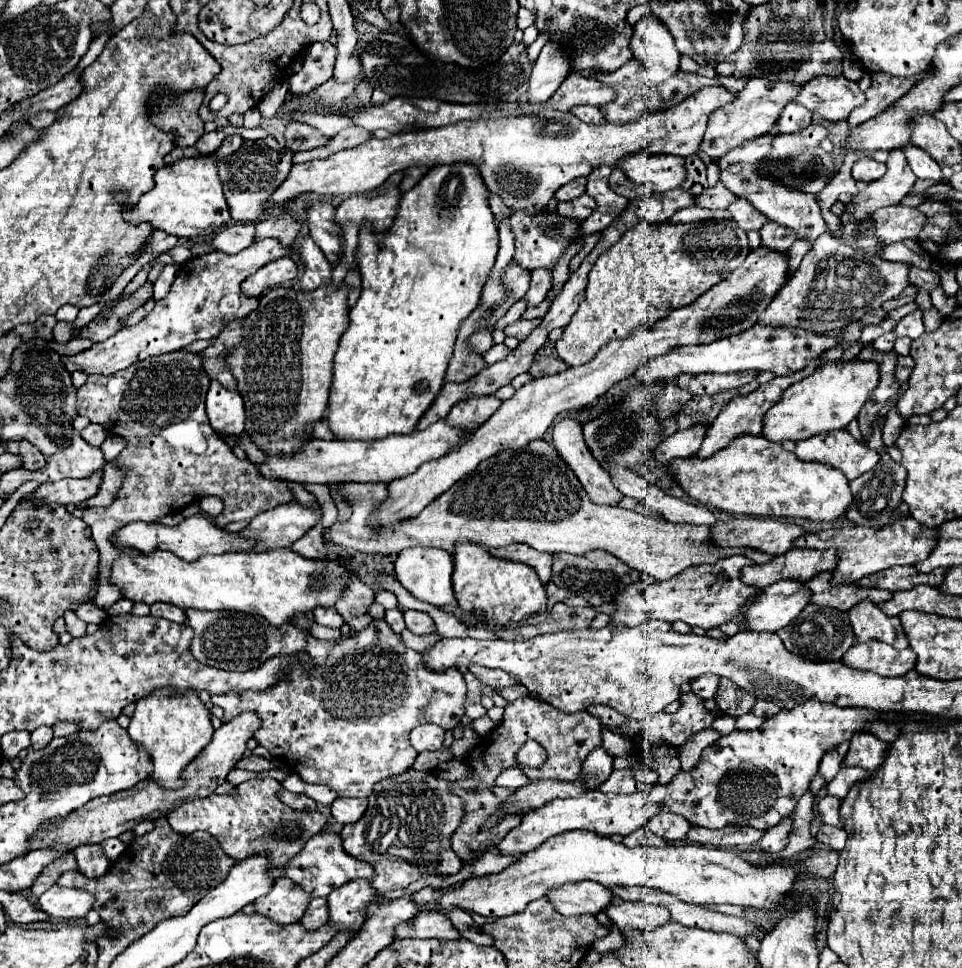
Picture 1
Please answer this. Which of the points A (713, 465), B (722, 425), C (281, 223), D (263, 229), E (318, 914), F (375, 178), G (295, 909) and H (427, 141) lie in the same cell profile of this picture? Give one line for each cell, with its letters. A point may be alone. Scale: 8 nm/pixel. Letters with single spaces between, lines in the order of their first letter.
A
B
C D
E
F H
G

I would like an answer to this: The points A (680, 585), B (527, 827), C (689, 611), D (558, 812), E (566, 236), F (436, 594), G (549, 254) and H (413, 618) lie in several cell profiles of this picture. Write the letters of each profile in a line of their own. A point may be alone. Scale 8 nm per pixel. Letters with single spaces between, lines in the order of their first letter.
A C
B D
E G
F
H

